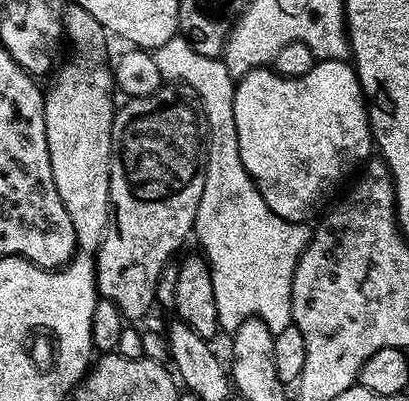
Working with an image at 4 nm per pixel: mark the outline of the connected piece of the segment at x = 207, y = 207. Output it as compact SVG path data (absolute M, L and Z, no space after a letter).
M175 34L164 42L164 46L153 49L154 61L160 70L163 81L186 84L200 98L202 109L206 115L206 181L204 194L200 194L200 206L194 219L193 239L198 239L201 255L206 257L212 274L212 294L216 294L216 314L218 326L223 333L233 334L245 320L262 320L270 332L284 330L290 319L290 295L292 294L292 278L302 256L308 246L311 225L306 222L295 222L280 218L264 202L260 190L248 174L244 162L240 158L240 142L236 134L236 110L234 109L235 77L226 68L225 60L217 56L205 56L192 46L180 34Z

